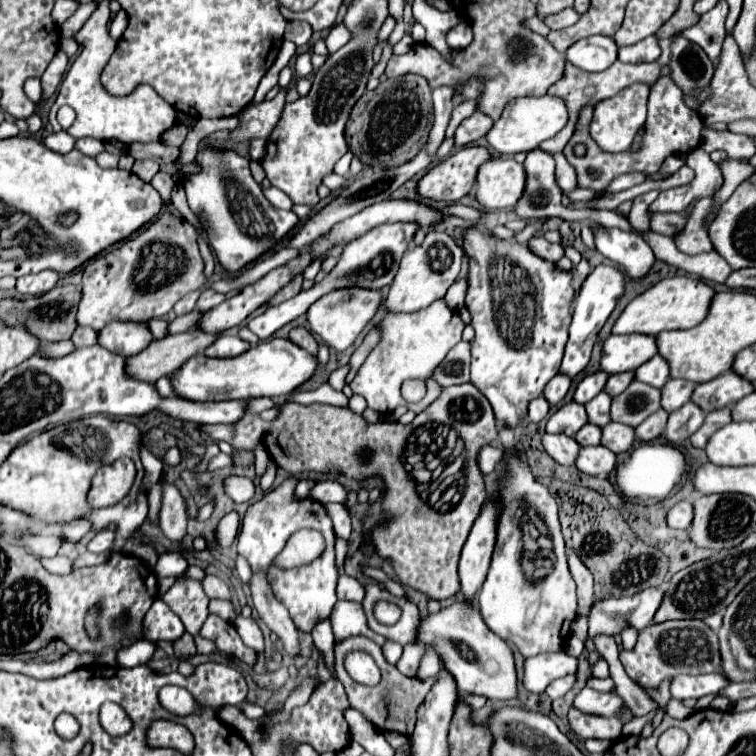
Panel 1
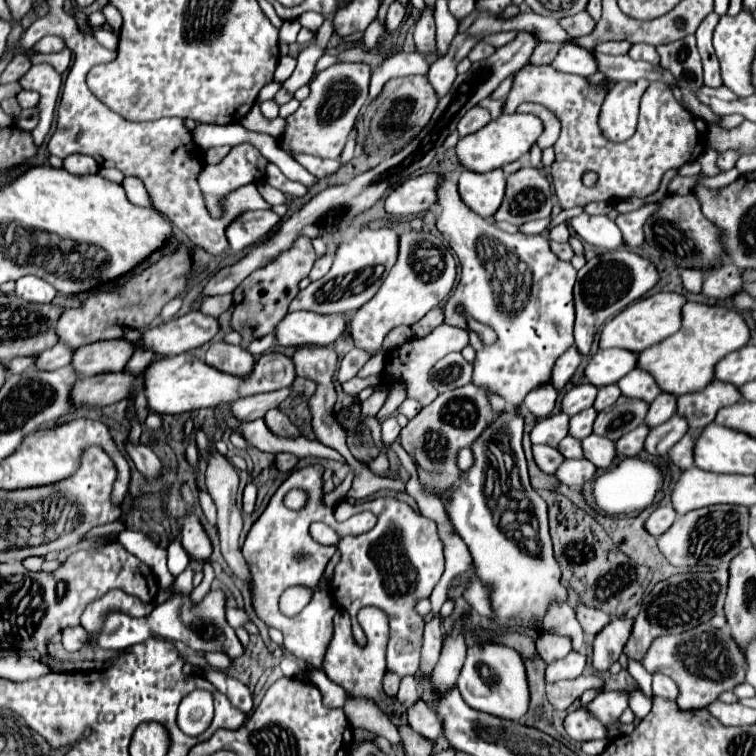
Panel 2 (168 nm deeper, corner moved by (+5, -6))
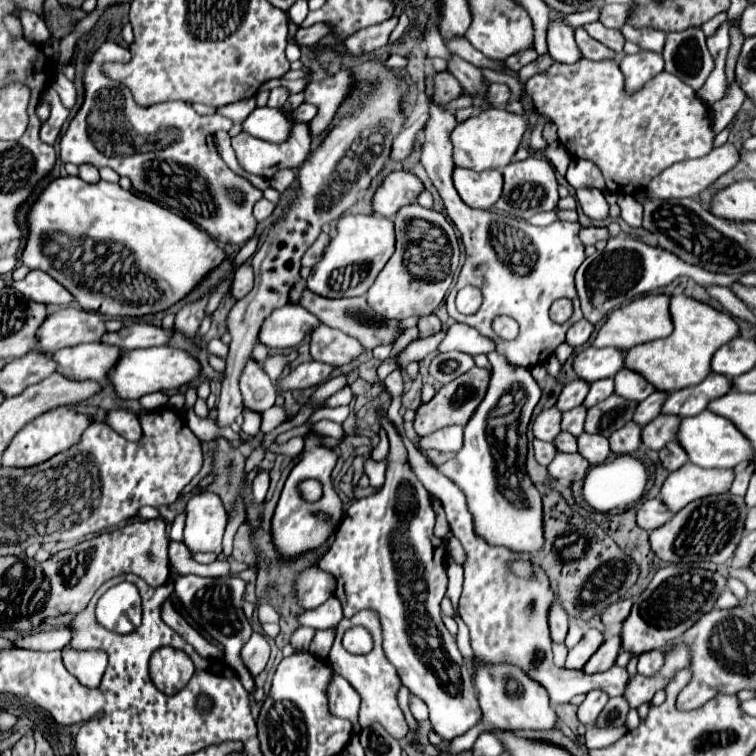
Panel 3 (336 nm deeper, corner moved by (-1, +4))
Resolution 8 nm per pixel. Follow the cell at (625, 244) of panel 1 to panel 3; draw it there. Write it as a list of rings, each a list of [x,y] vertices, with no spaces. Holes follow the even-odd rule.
[[[579,189],[577,201],[589,219],[605,221],[609,217],[609,205],[599,189]]]

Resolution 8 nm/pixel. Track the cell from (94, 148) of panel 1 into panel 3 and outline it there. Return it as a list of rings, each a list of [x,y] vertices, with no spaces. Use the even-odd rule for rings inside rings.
[[[79,165],[79,177],[87,183],[97,183],[99,181],[99,171],[95,165]]]

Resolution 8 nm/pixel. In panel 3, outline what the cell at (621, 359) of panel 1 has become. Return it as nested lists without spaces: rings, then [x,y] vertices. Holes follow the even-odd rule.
[[[587,347],[575,357],[573,363],[575,373],[587,383],[605,377],[615,377],[615,373],[623,367],[625,367],[625,351],[615,347],[603,347],[603,349]]]

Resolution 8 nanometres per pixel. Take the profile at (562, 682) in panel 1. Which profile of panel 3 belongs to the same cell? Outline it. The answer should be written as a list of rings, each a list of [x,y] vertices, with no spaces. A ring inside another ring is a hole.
[[[400,369],[391,372],[383,381],[387,390],[390,391],[392,402],[387,411],[387,417],[397,428],[409,455],[409,461],[413,465],[415,475],[423,483],[423,487],[441,499],[443,509],[447,513],[447,521],[451,525],[451,533],[461,541],[463,549],[467,551],[467,563],[465,563],[465,583],[463,583],[463,593],[459,601],[459,613],[469,627],[471,633],[471,647],[475,657],[481,661],[489,663],[499,663],[499,661],[509,661],[519,665],[523,671],[527,671],[535,681],[539,681],[549,697],[551,703],[567,703],[579,693],[589,693],[593,689],[605,691],[609,697],[621,695],[625,689],[625,683],[629,679],[629,673],[625,667],[613,665],[609,671],[587,675],[583,671],[569,671],[565,667],[557,667],[551,659],[551,637],[549,637],[549,627],[547,627],[547,611],[553,601],[553,591],[549,587],[549,579],[545,573],[533,565],[535,569],[535,579],[519,579],[515,577],[509,569],[507,563],[513,559],[529,559],[527,555],[515,555],[505,547],[491,547],[483,539],[479,539],[473,533],[473,521],[471,515],[467,513],[465,505],[465,495],[439,471],[431,467],[427,457],[415,449],[403,429],[403,418],[399,413],[402,405],[402,394],[404,390],[402,372]]]

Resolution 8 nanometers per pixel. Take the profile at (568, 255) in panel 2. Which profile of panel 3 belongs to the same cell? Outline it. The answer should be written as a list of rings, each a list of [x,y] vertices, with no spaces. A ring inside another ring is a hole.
[[[587,227],[579,231],[579,239],[583,241],[583,245],[595,245],[601,239],[607,239],[609,233],[605,227]]]

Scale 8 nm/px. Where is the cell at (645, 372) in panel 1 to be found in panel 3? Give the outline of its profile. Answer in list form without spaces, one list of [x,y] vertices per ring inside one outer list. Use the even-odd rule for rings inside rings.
[[[621,369],[615,375],[615,393],[621,395],[621,397],[625,397],[625,399],[643,401],[653,391],[655,391],[655,387],[643,375],[639,375],[639,373],[633,373],[629,369]]]

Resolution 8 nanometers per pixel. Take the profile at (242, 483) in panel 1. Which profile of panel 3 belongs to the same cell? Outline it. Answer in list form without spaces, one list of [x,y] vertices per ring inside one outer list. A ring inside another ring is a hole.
[[[261,471],[261,473],[257,473],[257,477],[253,479],[253,485],[251,485],[253,499],[257,503],[263,503],[265,495],[267,495],[267,489],[269,489],[269,473],[267,471]]]

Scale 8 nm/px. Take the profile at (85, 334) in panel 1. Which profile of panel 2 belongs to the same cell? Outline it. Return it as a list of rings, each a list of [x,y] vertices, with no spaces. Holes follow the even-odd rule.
[[[57,343],[55,347],[39,353],[35,357],[35,367],[39,371],[55,371],[59,367],[65,367],[71,363],[71,355],[73,355],[73,349],[71,347],[65,347],[63,343]]]

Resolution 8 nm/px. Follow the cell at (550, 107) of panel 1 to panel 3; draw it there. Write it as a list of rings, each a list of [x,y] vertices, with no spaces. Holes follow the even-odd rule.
[[[495,107],[483,109],[453,129],[451,133],[453,161],[457,167],[467,167],[473,171],[503,169],[519,149],[525,131],[527,131],[527,119],[523,115],[509,113],[505,109],[495,109]]]

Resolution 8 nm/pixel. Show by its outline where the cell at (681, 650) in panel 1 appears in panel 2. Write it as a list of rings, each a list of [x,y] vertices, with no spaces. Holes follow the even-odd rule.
[[[703,623],[693,631],[681,635],[663,635],[653,641],[649,655],[641,661],[649,673],[669,675],[677,687],[677,705],[681,709],[701,709],[711,705],[721,693],[733,691],[733,687],[745,681],[747,659],[729,629],[715,629],[711,623]]]

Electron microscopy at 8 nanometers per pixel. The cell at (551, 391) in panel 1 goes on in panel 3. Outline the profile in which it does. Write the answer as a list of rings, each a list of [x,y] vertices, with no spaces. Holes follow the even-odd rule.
[[[581,319],[579,323],[575,323],[569,331],[567,331],[567,345],[569,347],[573,347],[573,349],[577,349],[577,347],[581,347],[583,343],[587,343],[587,339],[591,337],[591,333],[593,333],[593,325],[589,323],[589,321],[585,321],[585,319]]]

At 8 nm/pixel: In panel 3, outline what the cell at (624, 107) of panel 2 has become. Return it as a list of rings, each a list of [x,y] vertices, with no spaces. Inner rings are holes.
[[[641,51],[637,55],[623,55],[619,63],[625,75],[625,91],[637,93],[647,81],[663,71],[663,57],[653,51]]]

